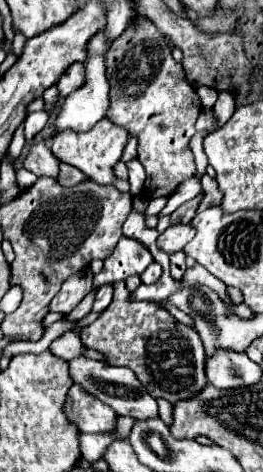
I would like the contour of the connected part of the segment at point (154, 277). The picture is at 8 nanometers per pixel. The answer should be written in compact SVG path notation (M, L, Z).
M153 262L153 266L147 266L147 270L141 274L143 284L155 284L161 278L161 272L163 272L163 268L159 262Z

